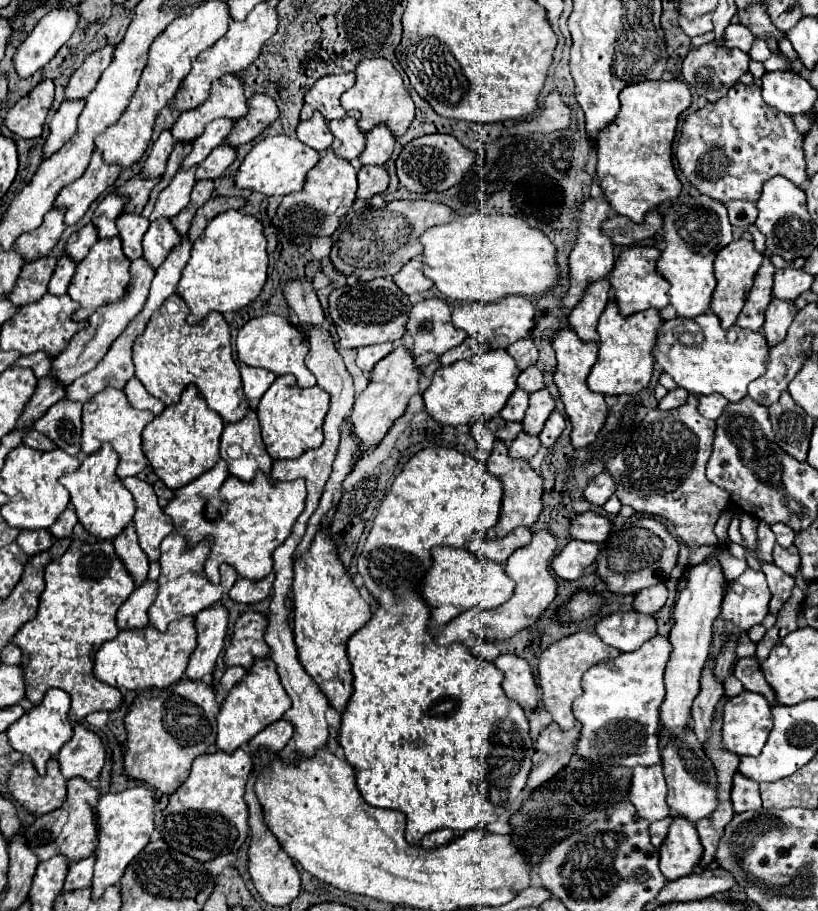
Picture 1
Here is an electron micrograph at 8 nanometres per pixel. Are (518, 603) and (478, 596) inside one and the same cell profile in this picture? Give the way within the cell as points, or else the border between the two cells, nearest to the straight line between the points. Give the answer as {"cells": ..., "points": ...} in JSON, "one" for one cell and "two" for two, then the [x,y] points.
{"cells":"two","points":[[437,632],[465,611],[475,607],[483,610],[492,610],[509,600],[513,595],[514,582],[505,574],[504,565]]}

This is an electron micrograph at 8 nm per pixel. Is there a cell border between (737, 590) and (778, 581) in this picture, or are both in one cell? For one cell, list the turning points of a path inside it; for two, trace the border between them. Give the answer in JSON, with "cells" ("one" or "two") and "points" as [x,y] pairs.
{"cells":"two","points":[[761,571],[763,572],[763,574],[765,574],[769,590],[772,592],[772,598],[769,604],[770,613]]}

